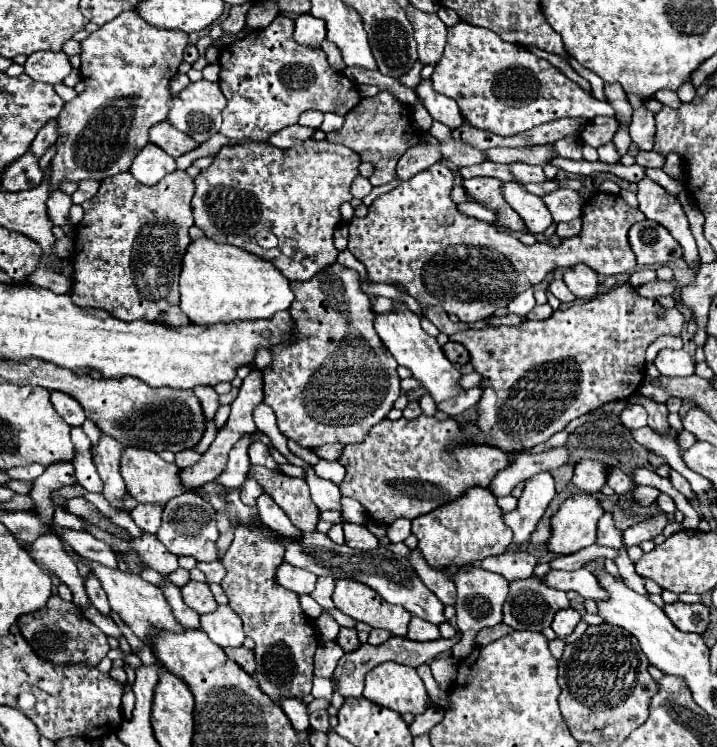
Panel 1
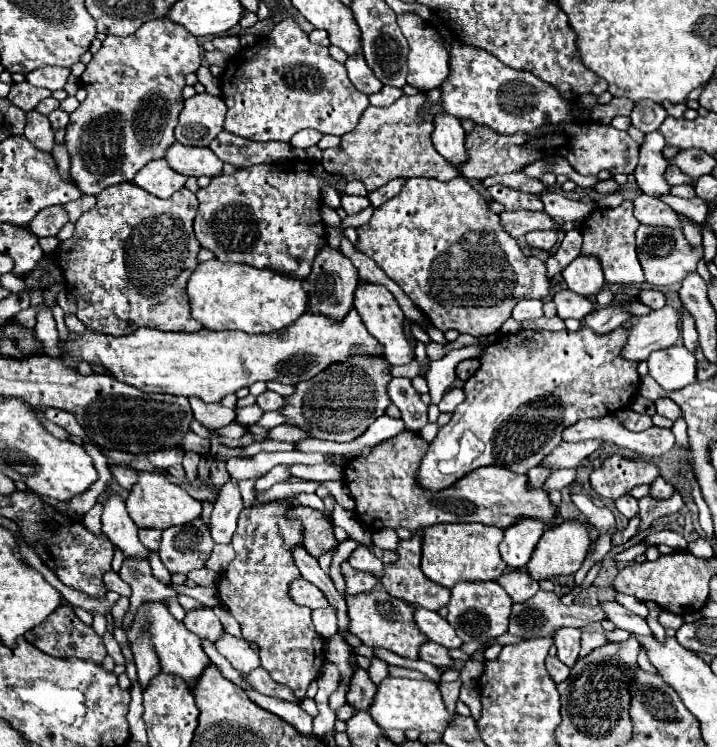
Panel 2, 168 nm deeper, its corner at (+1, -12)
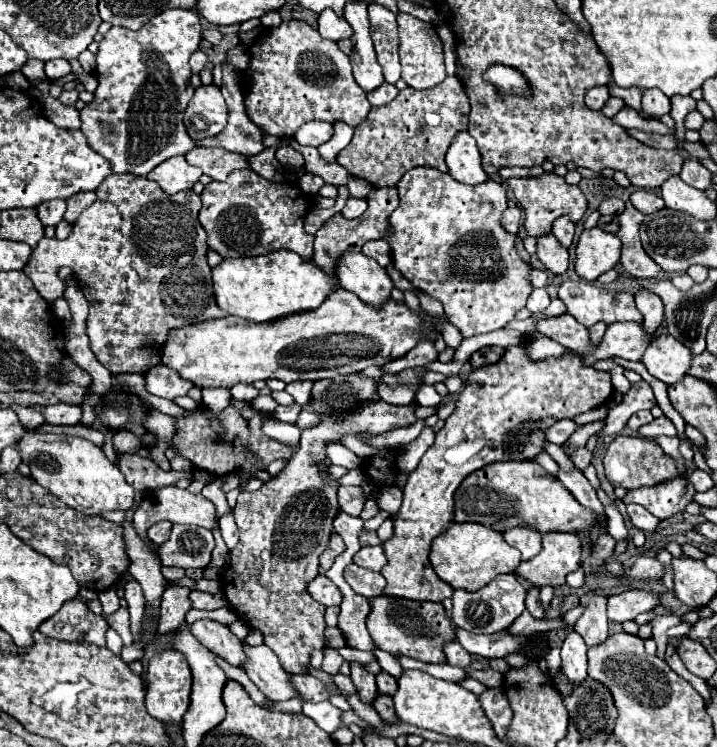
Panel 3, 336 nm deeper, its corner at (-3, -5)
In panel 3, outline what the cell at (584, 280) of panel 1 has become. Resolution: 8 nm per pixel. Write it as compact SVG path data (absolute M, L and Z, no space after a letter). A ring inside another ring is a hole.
M599 227L585 229L575 247L575 271L585 281L595 281L619 263L621 241Z

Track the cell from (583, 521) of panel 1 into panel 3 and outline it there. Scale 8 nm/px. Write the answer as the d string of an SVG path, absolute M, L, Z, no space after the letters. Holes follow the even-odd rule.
M551 531L543 535L543 549L529 561L521 561L517 575L529 583L543 585L563 585L567 573L581 567L581 539L577 533L559 533Z

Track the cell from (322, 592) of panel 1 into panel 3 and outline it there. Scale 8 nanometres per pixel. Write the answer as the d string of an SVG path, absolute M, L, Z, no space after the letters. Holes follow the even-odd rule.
M379 648L373 651L383 671L387 671L390 675L393 675L396 679L403 673L403 669L395 657Z

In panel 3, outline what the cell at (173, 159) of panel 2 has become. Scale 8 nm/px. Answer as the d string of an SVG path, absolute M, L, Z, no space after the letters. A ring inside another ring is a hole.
M195 145L185 159L199 167L205 175L209 175L215 181L223 181L233 169L245 169L247 167L247 159L239 157L237 153L229 153L225 149L219 147L199 147Z

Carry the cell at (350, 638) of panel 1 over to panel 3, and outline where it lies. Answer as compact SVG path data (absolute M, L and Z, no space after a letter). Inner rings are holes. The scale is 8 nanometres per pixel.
M379 693L379 695L373 699L371 705L377 709L377 713L381 715L381 719L385 719L387 723L395 723L395 711L391 709L391 695Z

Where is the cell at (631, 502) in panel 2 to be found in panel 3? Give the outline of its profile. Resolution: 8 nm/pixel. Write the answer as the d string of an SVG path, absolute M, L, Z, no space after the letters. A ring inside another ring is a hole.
M629 503L627 505L627 513L629 513L629 519L635 527L643 529L643 531L655 531L657 525L659 525L659 519L655 515L651 515L643 505L637 505L637 503Z

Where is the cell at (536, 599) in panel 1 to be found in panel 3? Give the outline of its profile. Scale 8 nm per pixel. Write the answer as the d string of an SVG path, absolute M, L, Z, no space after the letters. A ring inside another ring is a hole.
M649 589L643 591L625 591L619 595L611 595L607 601L607 616L611 621L623 623L633 621L639 613L647 613L649 609L659 605L659 595Z

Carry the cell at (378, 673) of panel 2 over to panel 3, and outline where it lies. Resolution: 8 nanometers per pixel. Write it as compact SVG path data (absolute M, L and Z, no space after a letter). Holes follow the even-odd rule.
M381 671L381 673L377 673L375 675L375 679L377 679L377 689L379 689L379 693L387 693L387 695L391 695L391 693L395 693L395 677L393 675L389 675L387 671Z

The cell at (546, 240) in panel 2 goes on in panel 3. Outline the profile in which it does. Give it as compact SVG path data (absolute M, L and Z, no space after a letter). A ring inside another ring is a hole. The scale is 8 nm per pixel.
M553 233L537 237L537 257L545 265L545 269L555 275L563 275L567 271L569 253L563 245L559 245L559 241Z

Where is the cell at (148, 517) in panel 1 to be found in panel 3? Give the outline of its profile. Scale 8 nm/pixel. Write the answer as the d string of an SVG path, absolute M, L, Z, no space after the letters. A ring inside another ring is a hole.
M161 521L161 523L155 523L147 531L147 539L151 539L155 545L161 545L163 541L167 541L169 533L171 533L171 523L169 521Z

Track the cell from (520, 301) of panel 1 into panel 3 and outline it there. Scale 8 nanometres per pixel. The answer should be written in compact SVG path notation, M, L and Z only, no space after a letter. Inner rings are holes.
M533 289L531 291L531 295L529 295L529 299L527 299L527 309L531 311L531 313L541 313L541 311L545 311L547 307L549 307L549 293L545 291L545 289Z

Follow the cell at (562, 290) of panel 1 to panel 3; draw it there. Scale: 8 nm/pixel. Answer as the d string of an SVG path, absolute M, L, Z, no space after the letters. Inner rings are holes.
M579 279L565 281L559 287L559 299L565 303L567 313L585 327L591 327L597 321L637 321L633 293L607 293L597 285Z

